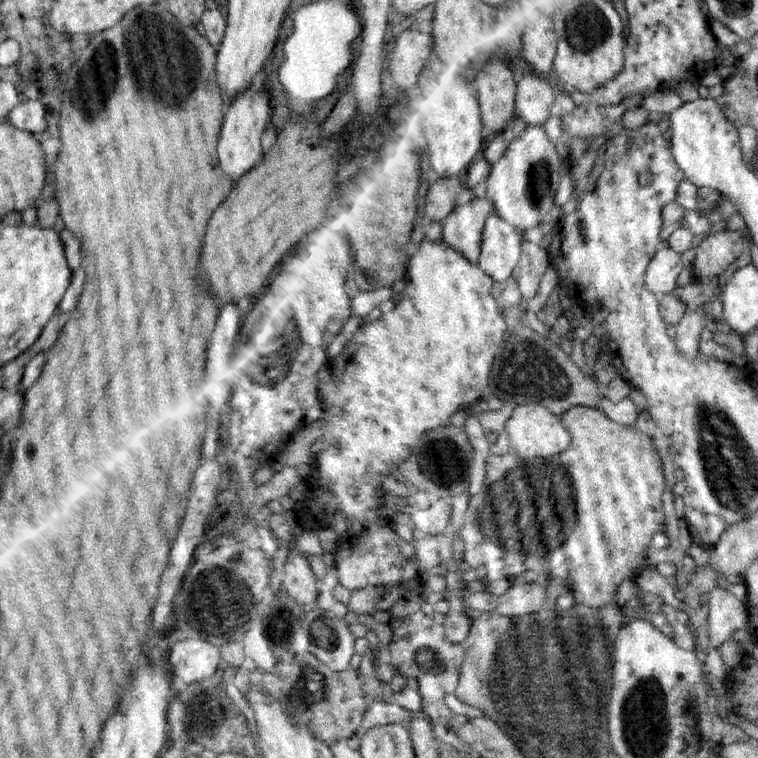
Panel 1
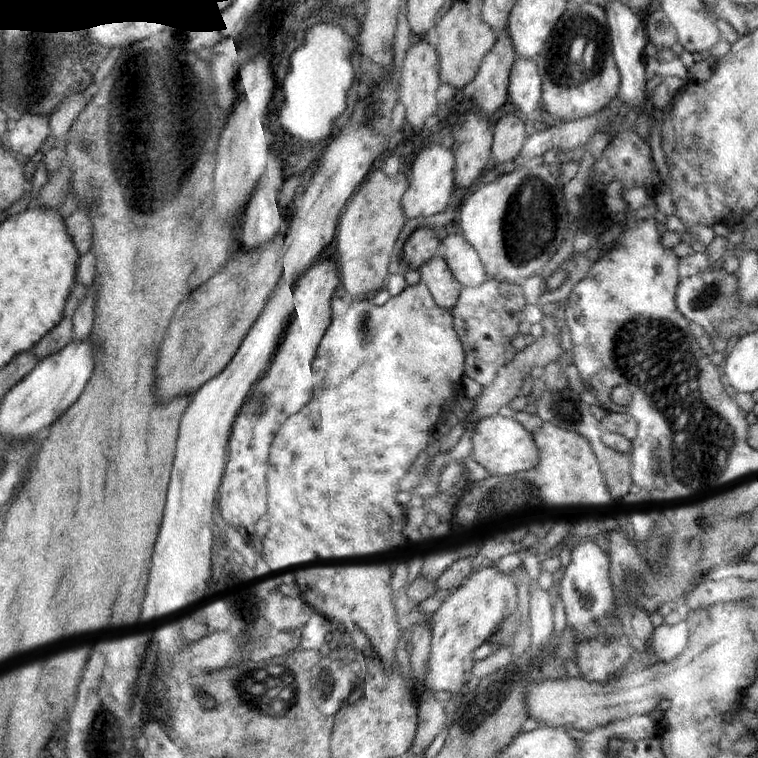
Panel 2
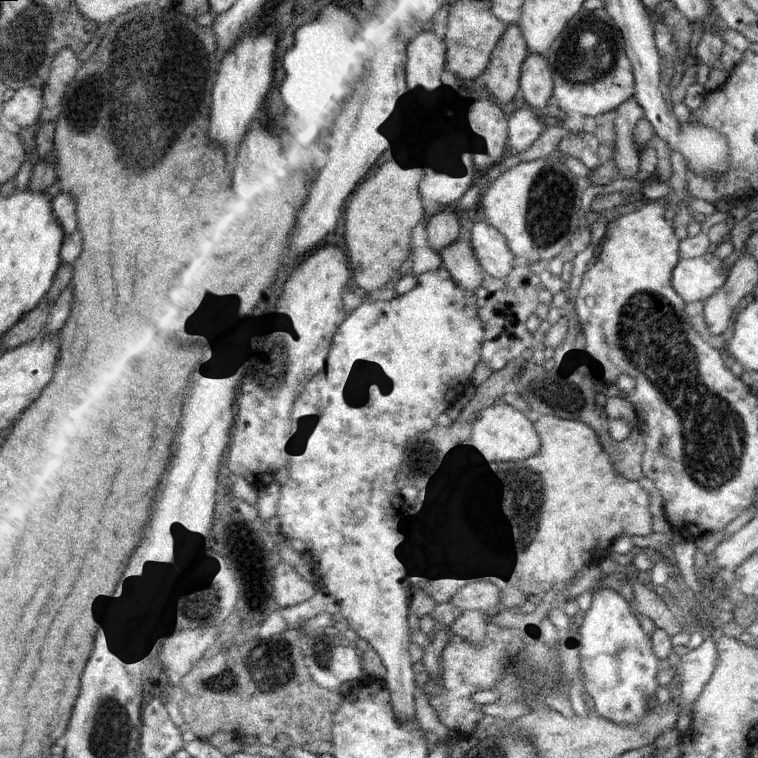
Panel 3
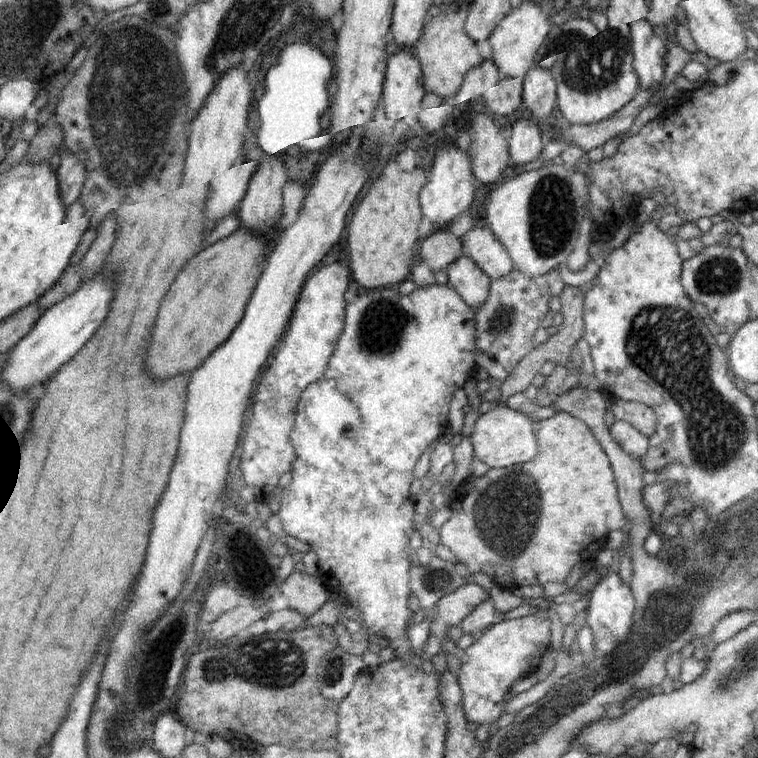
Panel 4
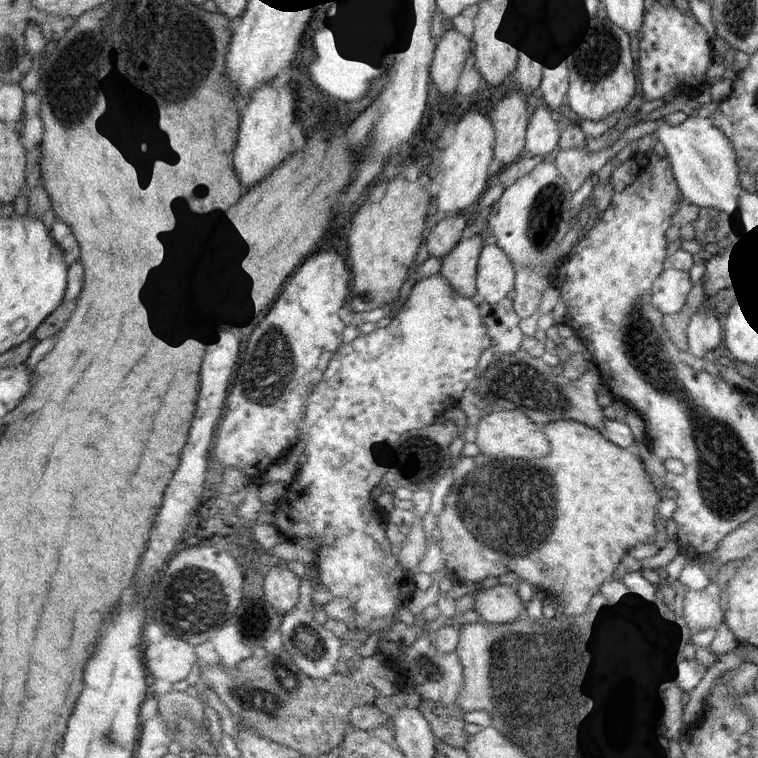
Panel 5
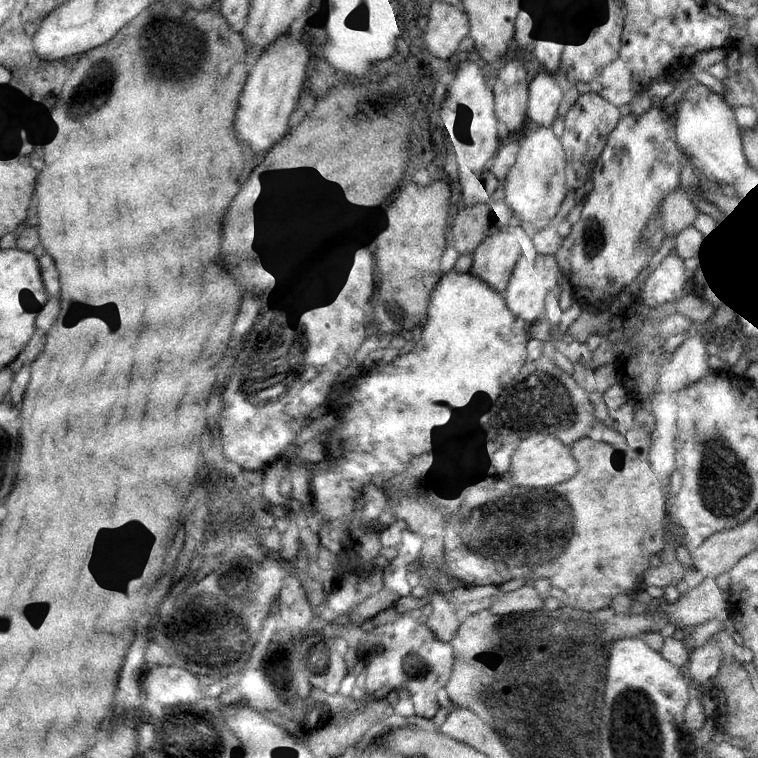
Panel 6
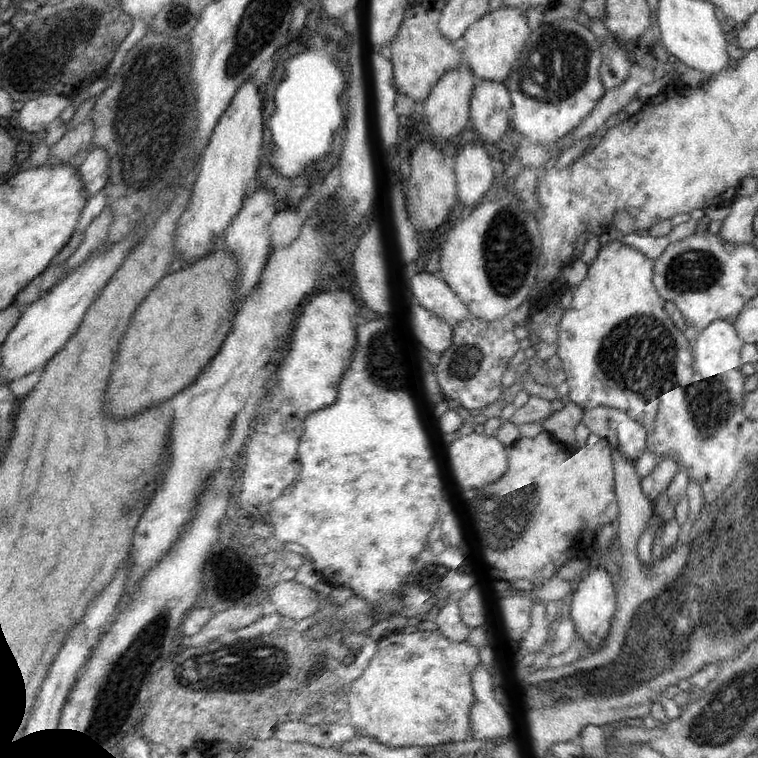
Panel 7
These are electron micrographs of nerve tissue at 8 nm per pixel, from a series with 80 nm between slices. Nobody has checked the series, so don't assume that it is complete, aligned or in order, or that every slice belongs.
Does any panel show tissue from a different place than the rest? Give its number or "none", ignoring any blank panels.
none

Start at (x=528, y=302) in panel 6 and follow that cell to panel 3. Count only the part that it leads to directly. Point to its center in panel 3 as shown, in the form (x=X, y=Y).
(x=496, y=255)

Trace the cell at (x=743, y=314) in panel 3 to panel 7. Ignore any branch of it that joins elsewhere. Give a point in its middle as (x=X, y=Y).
(x=717, y=355)

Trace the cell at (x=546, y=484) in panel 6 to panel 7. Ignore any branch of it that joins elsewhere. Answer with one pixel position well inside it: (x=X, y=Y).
(x=476, y=461)

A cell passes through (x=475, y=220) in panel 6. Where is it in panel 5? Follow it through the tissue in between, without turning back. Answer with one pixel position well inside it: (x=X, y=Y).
(x=448, y=233)

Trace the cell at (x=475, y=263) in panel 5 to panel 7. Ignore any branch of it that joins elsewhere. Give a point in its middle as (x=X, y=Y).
(x=426, y=328)

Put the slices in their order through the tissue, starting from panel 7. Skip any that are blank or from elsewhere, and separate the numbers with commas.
7, 4, 2, 3, 5, 1, 6

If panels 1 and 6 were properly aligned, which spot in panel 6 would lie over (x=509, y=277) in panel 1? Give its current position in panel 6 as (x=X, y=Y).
(x=532, y=316)

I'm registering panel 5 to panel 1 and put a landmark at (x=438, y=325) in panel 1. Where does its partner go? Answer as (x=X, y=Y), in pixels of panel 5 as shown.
(x=427, y=341)

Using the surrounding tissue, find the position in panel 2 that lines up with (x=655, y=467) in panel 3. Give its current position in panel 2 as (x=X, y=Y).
(x=647, y=476)

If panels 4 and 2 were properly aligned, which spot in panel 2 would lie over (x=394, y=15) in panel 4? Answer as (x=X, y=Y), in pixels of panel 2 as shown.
(x=409, y=10)

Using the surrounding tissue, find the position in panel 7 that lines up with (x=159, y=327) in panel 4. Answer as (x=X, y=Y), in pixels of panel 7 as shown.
(x=137, y=341)

